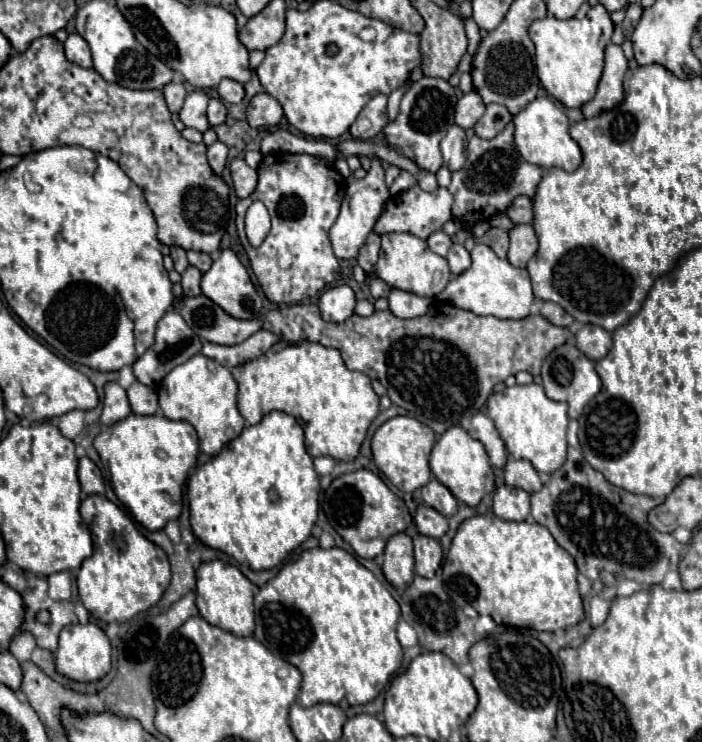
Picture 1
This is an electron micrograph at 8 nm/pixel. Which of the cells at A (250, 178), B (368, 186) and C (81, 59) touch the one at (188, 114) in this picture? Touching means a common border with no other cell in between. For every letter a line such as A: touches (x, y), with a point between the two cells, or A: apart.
A: apart
B: apart
C: apart

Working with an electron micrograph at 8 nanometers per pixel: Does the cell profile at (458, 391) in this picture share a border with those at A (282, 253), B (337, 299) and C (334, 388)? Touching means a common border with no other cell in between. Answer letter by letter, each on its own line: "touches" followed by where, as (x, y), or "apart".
A: touches (296, 302)
B: touches (330, 321)
C: touches (337, 350)

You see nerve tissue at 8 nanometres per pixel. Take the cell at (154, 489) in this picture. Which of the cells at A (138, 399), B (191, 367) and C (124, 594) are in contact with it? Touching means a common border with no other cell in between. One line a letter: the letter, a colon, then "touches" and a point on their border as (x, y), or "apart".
A: touches (146, 414)
B: touches (187, 422)
C: touches (131, 517)

